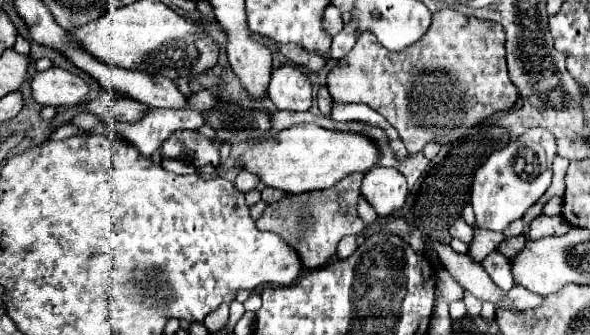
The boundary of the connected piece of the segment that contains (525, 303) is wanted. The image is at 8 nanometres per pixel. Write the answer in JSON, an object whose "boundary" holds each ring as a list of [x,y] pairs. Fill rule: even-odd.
{"boundary":[[[515,285],[511,291],[509,291],[509,297],[507,297],[507,305],[515,305],[515,309],[535,309],[539,305],[543,305],[543,295],[539,293],[533,293],[529,289],[523,289],[521,285]]]}

